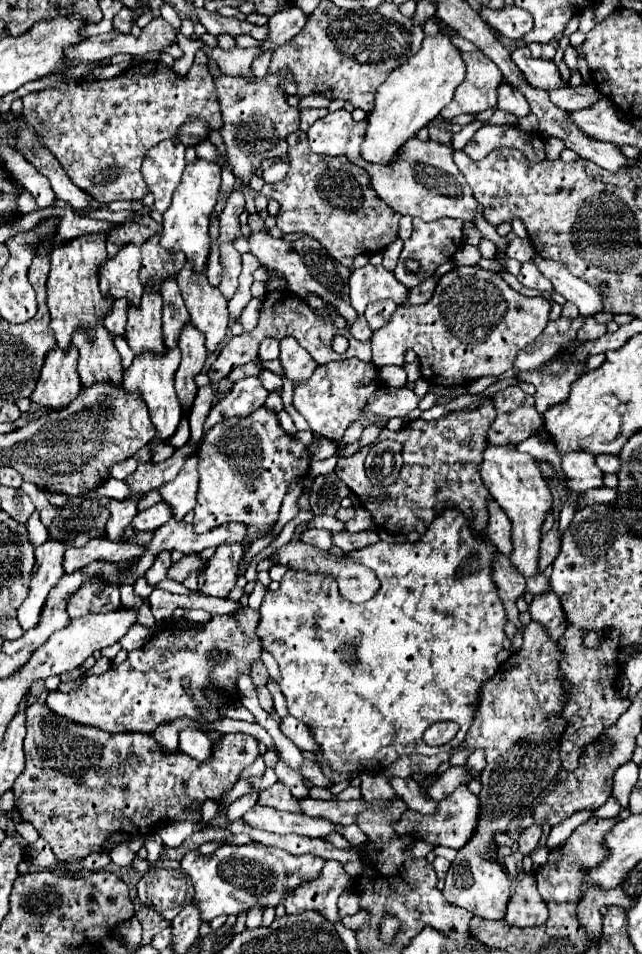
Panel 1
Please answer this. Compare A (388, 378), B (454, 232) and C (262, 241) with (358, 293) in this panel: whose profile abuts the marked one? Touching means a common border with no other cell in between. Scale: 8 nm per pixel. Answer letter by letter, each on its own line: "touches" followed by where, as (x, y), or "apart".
A: apart
B: touches (399, 281)
C: touches (349, 295)

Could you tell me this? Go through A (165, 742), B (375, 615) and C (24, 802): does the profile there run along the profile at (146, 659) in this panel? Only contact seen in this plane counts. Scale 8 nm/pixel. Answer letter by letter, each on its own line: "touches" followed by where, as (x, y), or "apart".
A: touches (174, 720)
B: touches (256, 630)
C: touches (92, 726)

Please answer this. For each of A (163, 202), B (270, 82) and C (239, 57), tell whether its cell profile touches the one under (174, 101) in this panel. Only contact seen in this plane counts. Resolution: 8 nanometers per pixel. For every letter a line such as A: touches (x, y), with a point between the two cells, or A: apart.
A: touches (151, 149)
B: touches (218, 102)
C: touches (204, 53)

